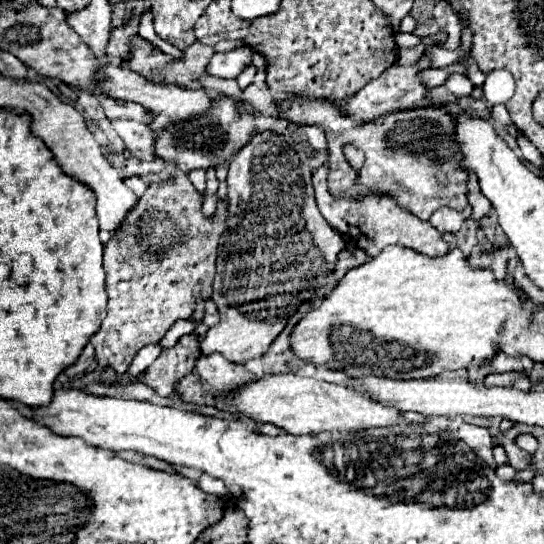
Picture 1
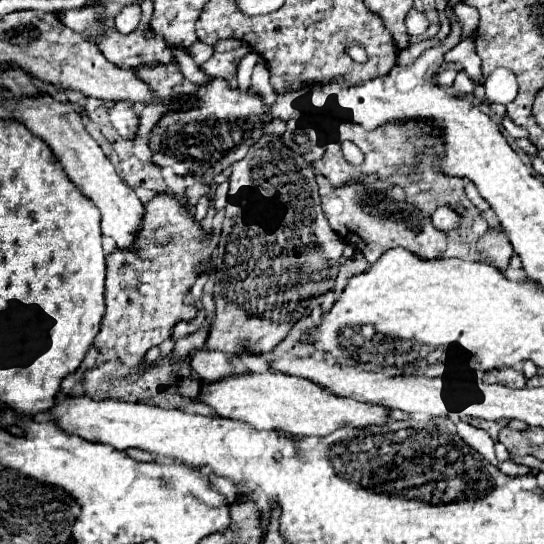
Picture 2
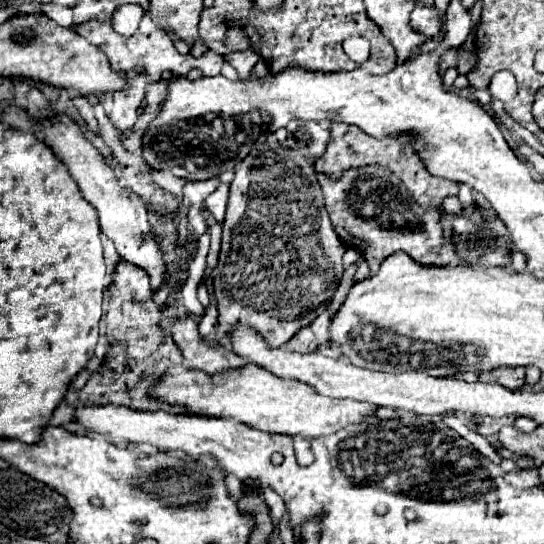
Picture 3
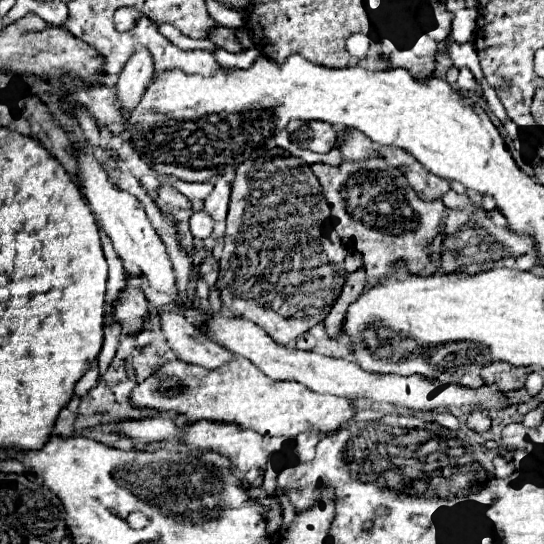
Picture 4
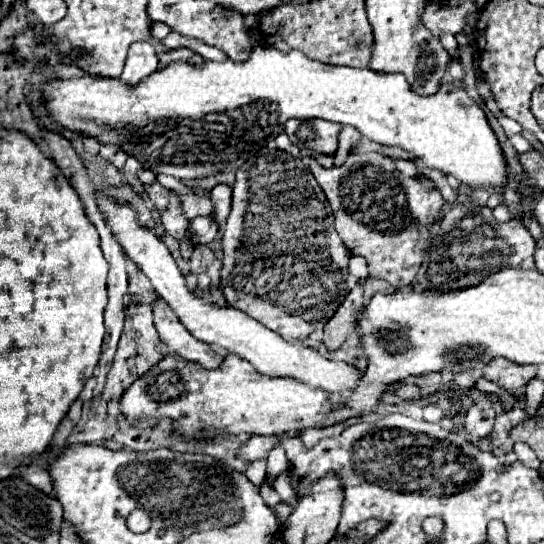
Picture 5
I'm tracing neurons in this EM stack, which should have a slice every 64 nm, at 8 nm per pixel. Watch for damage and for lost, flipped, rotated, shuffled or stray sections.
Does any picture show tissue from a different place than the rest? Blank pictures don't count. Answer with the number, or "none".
none

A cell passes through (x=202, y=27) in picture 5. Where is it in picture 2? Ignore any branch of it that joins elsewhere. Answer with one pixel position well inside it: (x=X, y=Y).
(x=178, y=3)

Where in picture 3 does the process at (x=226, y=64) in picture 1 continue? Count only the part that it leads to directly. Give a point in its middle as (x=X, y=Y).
(x=152, y=48)

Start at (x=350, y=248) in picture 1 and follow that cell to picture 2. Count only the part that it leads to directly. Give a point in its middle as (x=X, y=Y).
(x=358, y=264)

